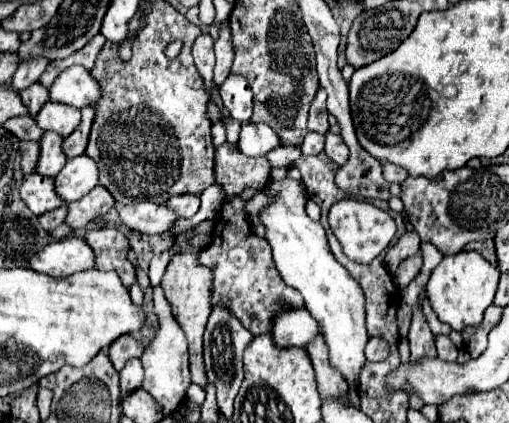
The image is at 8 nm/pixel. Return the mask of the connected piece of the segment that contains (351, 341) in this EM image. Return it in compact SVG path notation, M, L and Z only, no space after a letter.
M284 178L268 182L266 190L276 190L278 198L266 210L262 210L262 224L266 226L266 240L272 246L276 268L282 280L296 288L306 304L306 310L312 318L322 326L324 342L328 346L330 364L338 370L350 388L358 388L358 374L362 374L362 366L366 366L364 348L370 340L366 332L364 320L364 294L358 282L346 274L346 268L334 258L330 252L324 226L308 218L304 204L308 194L302 182Z

